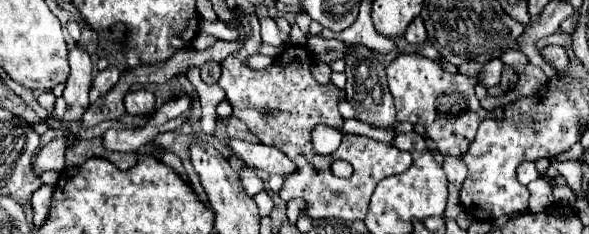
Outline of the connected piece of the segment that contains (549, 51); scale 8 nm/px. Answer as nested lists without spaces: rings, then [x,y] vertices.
[[[547,46],[543,50],[543,58],[559,72],[559,74],[567,74],[569,72],[569,56],[561,46]]]

